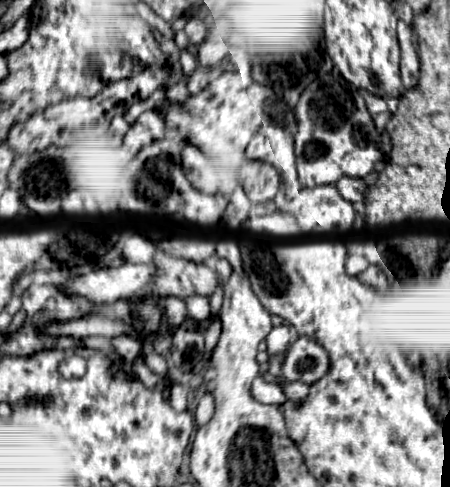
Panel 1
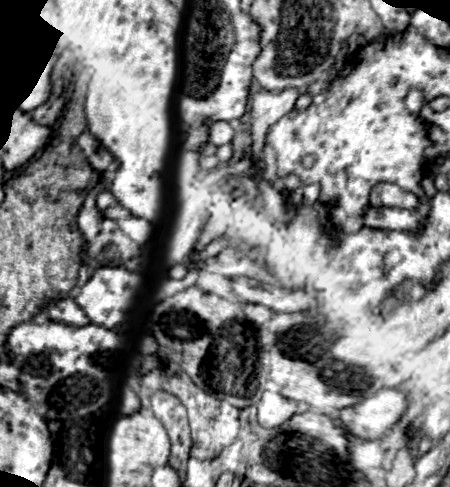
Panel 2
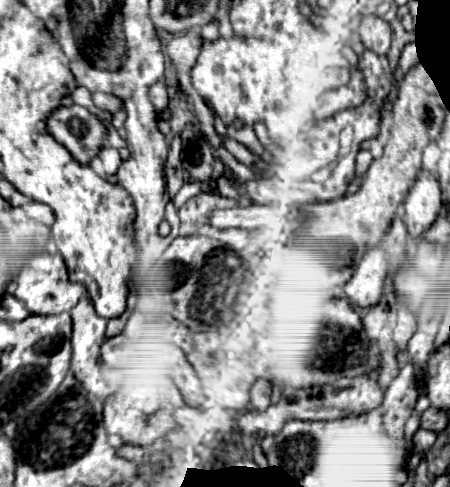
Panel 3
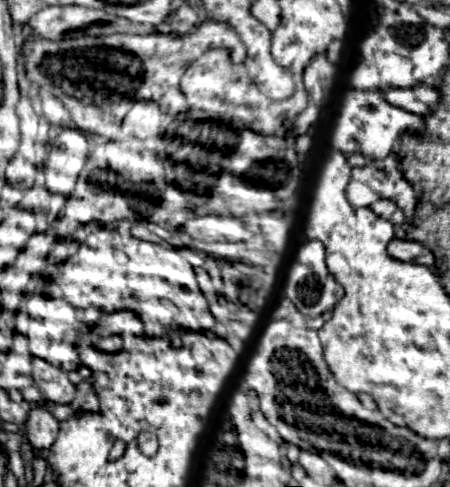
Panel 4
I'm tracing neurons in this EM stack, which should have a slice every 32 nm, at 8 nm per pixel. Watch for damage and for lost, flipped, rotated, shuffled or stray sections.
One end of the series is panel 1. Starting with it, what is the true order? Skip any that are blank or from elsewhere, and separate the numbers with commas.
1, 3, 2, 4

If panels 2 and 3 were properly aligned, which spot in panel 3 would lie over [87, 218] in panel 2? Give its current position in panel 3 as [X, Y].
[0, 209]

